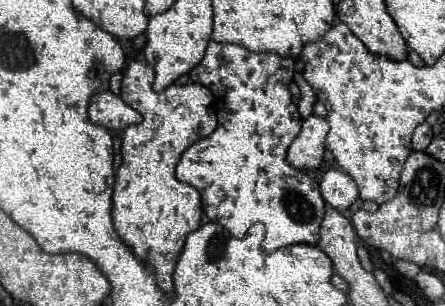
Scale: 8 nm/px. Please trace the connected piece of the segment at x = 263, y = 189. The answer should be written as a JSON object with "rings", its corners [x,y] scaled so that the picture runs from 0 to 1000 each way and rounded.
{"rings":[[[474,131],[461,190],[425,242],[429,261],[465,281],[492,327],[492,412],[479,438],[443,458],[411,497],[398,536],[398,582],[447,621],[456,693],[474,725],[492,725],[524,771],[546,778],[569,732],[596,732],[600,758],[587,797],[596,830],[654,797],[712,797],[717,739],[730,706],[730,660],[717,634],[717,601],[640,523],[649,471],[676,425],[676,379],[645,281],[676,229],[681,209],[654,190],[631,190],[613,170],[560,170],[537,144],[492,144]]]}

